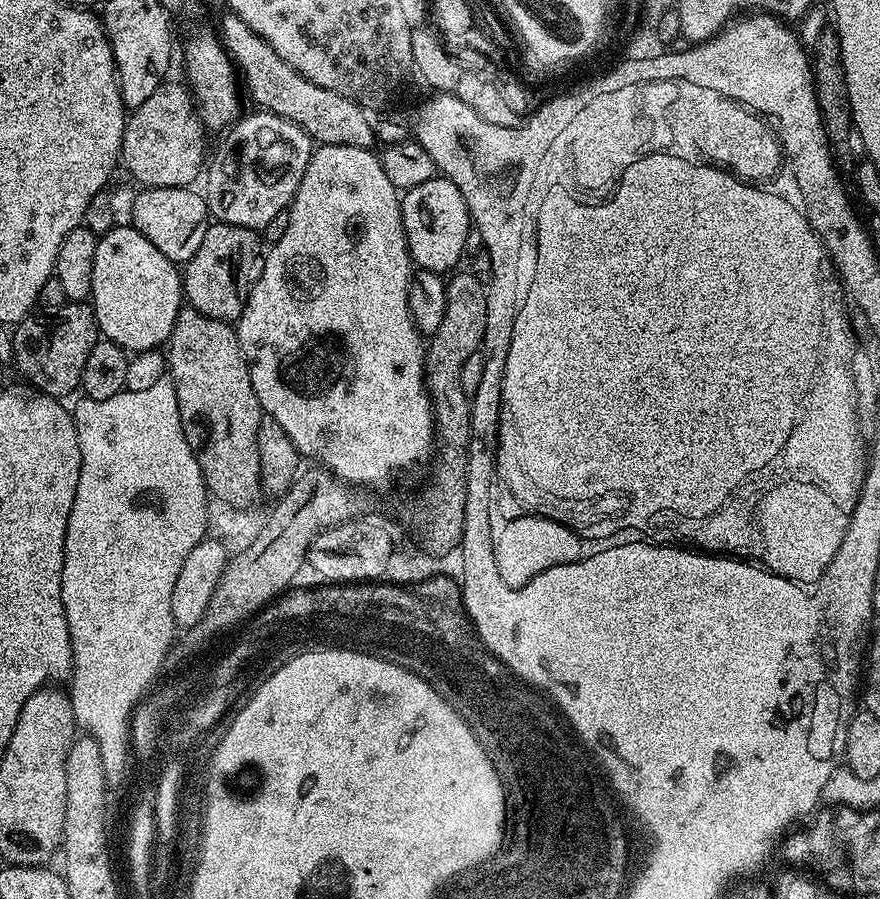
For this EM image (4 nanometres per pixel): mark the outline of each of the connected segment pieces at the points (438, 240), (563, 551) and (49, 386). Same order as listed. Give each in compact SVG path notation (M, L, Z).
M433 178L403 193L400 201L400 217L408 243L408 253L412 255L412 263L417 269L425 272L447 273L447 268L455 269L464 247L468 244L468 228L470 232L470 213L458 186L445 178Z
M523 516L497 523L492 529L494 558L498 574L508 588L520 588L530 578L550 570L550 566L562 566L581 559L580 544L582 537L566 525L545 516Z
M69 302L63 304L55 312L40 310L35 314L29 314L25 320L21 320L19 324L15 325L11 338L14 364L20 367L21 374L28 379L25 381L31 387L45 392L47 396L65 398L64 396L70 395L74 390L76 392L81 387L83 368L86 366L91 350L94 349L98 341L96 316L92 313L91 303Z

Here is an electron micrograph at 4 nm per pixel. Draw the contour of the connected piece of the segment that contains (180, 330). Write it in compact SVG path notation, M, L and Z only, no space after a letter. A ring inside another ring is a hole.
M191 306L181 307L174 322L172 337L166 345L166 368L178 394L178 412L183 432L203 472L209 493L223 505L234 508L254 508L263 497L258 458L258 428L262 409L250 382L248 361L242 354L235 327L227 320L212 320Z

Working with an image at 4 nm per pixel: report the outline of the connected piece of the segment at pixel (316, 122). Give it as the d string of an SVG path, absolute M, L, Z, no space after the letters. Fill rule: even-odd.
M224 14L220 20L220 28L218 27L218 35L220 41L224 43L228 56L236 65L239 79L242 81L247 95L248 92L252 95L252 100L256 103L253 105L259 106L265 112L273 112L298 126L302 126L302 130L306 130L308 137L317 145L333 144L334 146L372 148L377 143L373 121L368 121L364 117L365 109L361 105L356 104L350 98L342 98L342 94L334 94L334 90L314 86L314 82L302 78L302 74L298 74L298 70L294 70L294 66L286 66L286 62L282 62L282 58L278 58L275 50L261 36L254 34L254 30L250 30L250 26L246 26L246 22L242 22L242 18Z

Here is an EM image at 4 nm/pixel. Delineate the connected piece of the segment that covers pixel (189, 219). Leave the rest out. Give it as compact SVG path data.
M191 187L187 188L145 188L132 200L131 227L137 228L143 236L154 242L155 248L162 250L177 266L187 264L198 251L202 237L206 235L210 223L208 202Z

